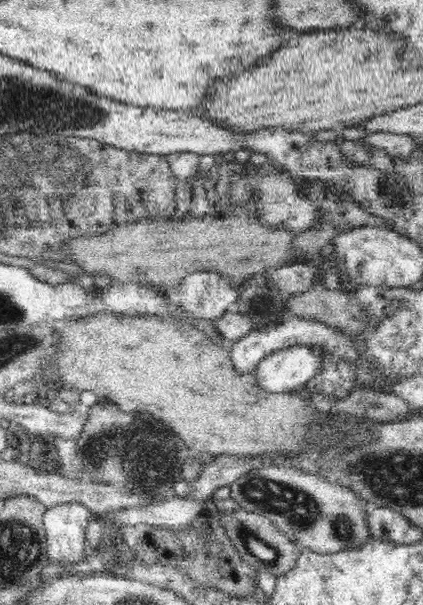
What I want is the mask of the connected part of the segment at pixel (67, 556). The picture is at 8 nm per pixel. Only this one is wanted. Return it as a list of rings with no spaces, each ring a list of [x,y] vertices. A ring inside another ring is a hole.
[[[64,501],[47,508],[43,517],[44,529],[47,531],[47,554],[49,561],[54,564],[61,562],[78,563],[82,561],[86,543],[86,528],[94,513],[83,503]]]

